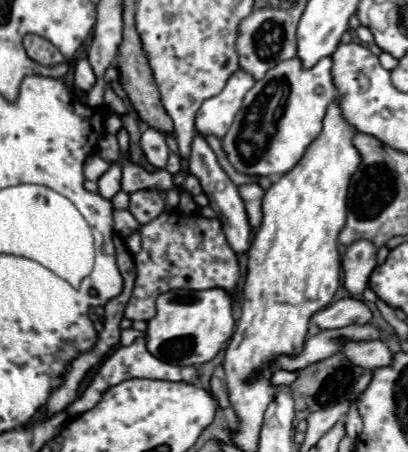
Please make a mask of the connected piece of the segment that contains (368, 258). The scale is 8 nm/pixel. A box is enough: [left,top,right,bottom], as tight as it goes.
[343,240,377,298]

